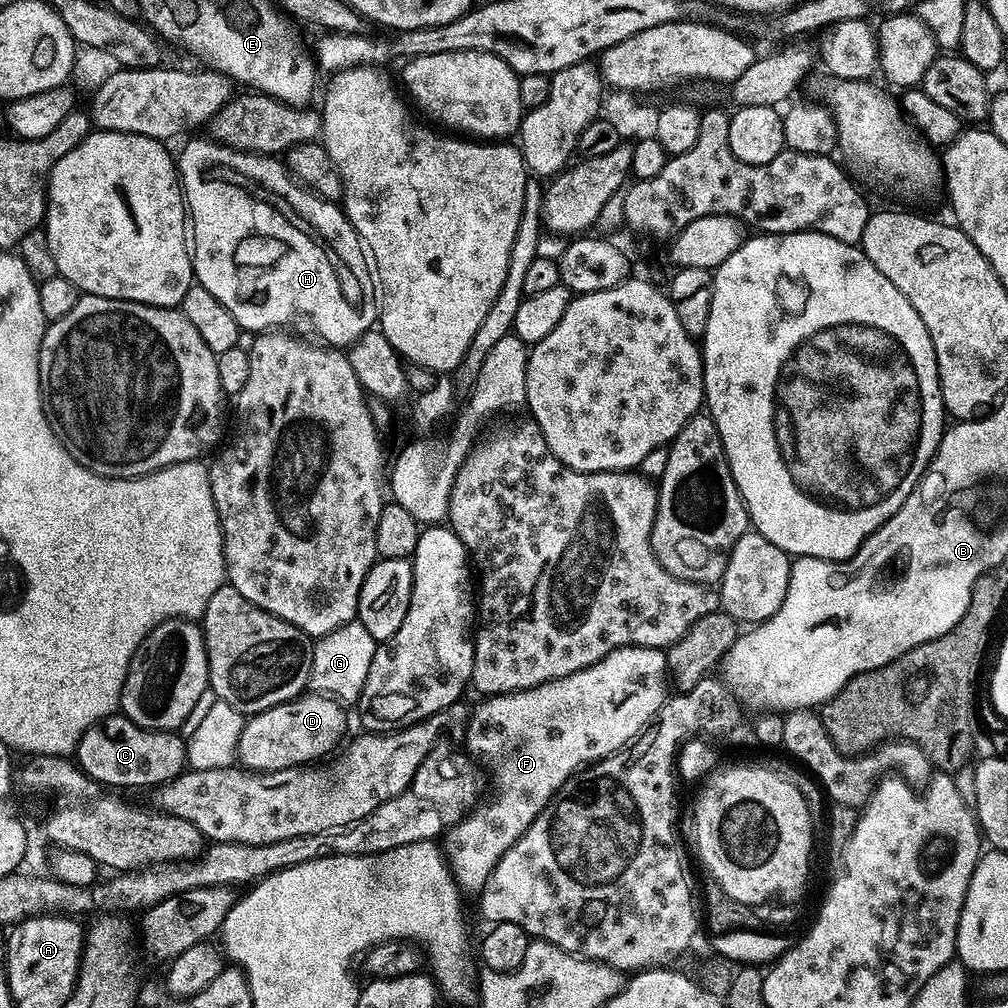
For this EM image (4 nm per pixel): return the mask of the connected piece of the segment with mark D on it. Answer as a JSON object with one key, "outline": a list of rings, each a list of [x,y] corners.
{"outline":[[[301,694],[270,710],[257,712],[242,730],[239,763],[254,772],[277,772],[283,768],[308,766],[313,762],[323,761],[329,754],[337,751],[336,743],[344,736],[344,727],[348,724],[344,711],[345,705],[333,697]]]}

